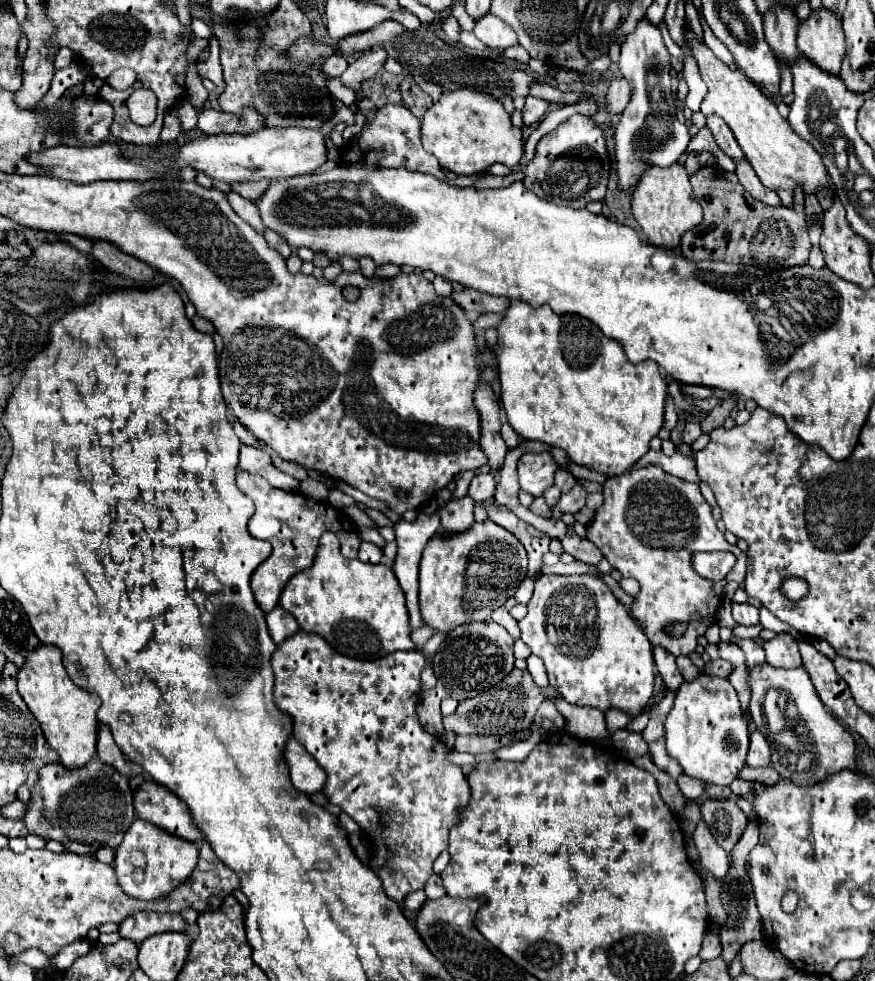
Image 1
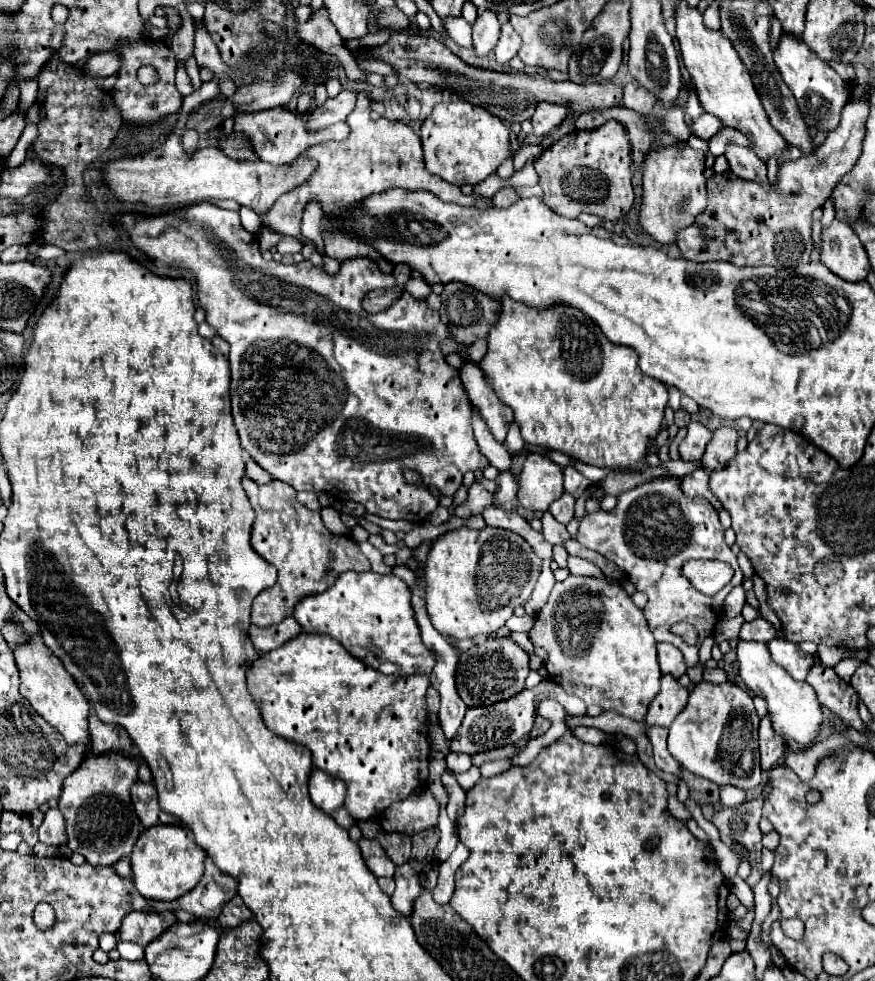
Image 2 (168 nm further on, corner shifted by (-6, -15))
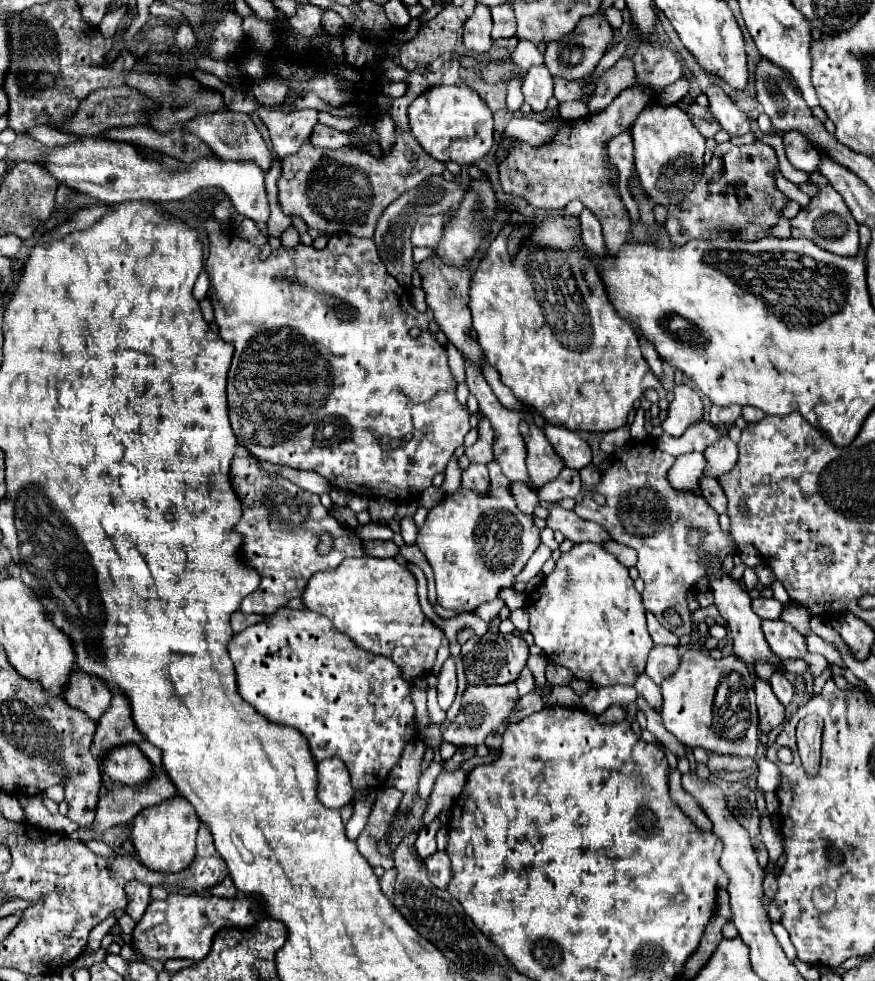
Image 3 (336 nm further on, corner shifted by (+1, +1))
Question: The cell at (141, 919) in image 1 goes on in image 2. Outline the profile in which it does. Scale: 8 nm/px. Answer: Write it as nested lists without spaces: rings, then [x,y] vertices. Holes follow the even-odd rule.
[[[128,912],[122,920],[118,936],[120,940],[146,946],[164,930],[168,930],[174,922],[176,916],[172,912]]]

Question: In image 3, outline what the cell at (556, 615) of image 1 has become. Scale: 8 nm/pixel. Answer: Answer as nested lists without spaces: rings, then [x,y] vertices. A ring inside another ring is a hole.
[[[575,544],[567,554],[561,554],[555,564],[555,570],[545,576],[543,584],[527,596],[525,610],[531,618],[529,632],[533,634],[535,644],[543,648],[551,664],[565,666],[577,680],[583,680],[593,686],[633,686],[637,676],[643,674],[649,650],[653,648],[653,640],[647,632],[641,594],[635,590],[627,568],[621,566],[617,558],[605,552],[599,544]]]

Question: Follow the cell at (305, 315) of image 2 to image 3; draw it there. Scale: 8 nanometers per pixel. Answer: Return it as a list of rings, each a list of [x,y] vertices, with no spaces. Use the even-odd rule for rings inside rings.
[[[203,200],[203,212],[205,212],[205,232],[209,238],[209,256],[205,260],[205,272],[209,276],[209,292],[207,298],[213,304],[215,312],[215,324],[219,326],[219,334],[225,342],[231,342],[235,352],[233,352],[233,362],[229,368],[229,378],[227,378],[227,398],[229,398],[229,420],[231,428],[239,440],[255,458],[277,464],[277,466],[289,466],[297,470],[311,470],[321,474],[331,486],[347,490],[349,494],[355,496],[365,496],[365,498],[389,498],[391,502],[411,502],[419,498],[419,494],[431,486],[431,480],[435,474],[443,472],[447,462],[451,460],[453,452],[457,446],[463,444],[463,438],[469,434],[469,410],[463,408],[457,402],[455,396],[455,380],[451,376],[449,364],[447,364],[447,350],[437,342],[433,334],[427,332],[429,322],[433,320],[433,312],[419,312],[409,298],[409,290],[401,286],[387,270],[383,268],[383,262],[379,260],[375,242],[369,238],[359,238],[359,236],[349,236],[349,234],[333,234],[329,238],[327,248],[317,250],[313,246],[297,244],[291,250],[285,250],[283,246],[277,248],[275,252],[269,254],[269,258],[261,260],[259,258],[259,248],[249,244],[247,240],[239,238],[233,230],[233,226],[217,220],[213,216],[213,206],[215,200]],[[325,384],[327,388],[321,390],[319,394],[313,394],[313,386]],[[261,432],[269,434],[269,440],[259,440]]]

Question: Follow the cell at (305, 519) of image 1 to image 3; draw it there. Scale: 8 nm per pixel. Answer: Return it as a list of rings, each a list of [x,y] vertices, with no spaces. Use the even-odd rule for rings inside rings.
[[[243,454],[233,458],[231,484],[243,504],[243,518],[235,526],[245,542],[243,556],[261,574],[259,588],[243,598],[241,612],[271,616],[277,608],[285,606],[287,600],[299,598],[315,572],[333,570],[349,556],[363,556],[359,536],[353,530],[343,528],[333,516],[327,516],[329,510],[319,504],[319,496],[307,494],[307,490],[283,476],[265,472],[257,466],[255,456]],[[309,498],[315,502],[311,504]],[[321,532],[329,532],[335,540],[333,550],[327,556],[319,556],[315,552]]]

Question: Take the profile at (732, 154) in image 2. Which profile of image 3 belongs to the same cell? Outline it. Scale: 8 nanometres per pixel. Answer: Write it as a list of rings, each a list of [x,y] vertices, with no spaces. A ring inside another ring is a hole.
[[[711,86],[707,90],[707,94],[709,94],[711,112],[713,112],[715,120],[721,124],[721,130],[725,130],[731,138],[747,134],[751,130],[749,122],[747,122],[747,114],[737,110],[735,104],[727,98],[727,94],[719,86]]]

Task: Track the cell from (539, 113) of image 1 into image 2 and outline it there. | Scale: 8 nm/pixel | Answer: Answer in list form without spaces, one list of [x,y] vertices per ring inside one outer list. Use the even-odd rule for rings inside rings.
[[[540,102],[536,106],[536,112],[532,116],[532,124],[534,124],[534,134],[536,136],[546,136],[550,134],[554,128],[560,126],[560,122],[566,118],[566,108],[558,106],[558,104],[550,104],[550,102]]]

